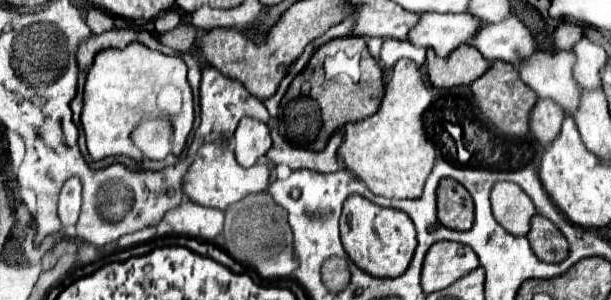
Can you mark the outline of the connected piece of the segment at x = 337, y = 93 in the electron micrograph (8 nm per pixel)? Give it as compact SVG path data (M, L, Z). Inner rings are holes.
M340 37L334 39L326 45L322 45L312 59L308 61L306 69L290 83L282 103L280 103L280 131L282 135L300 149L310 149L310 151L322 151L326 141L330 141L330 135L344 127L350 121L360 121L374 111L378 111L380 101L384 95L384 81L382 81L382 69L380 65L372 59L372 55L366 49L366 41L362 37ZM338 52L344 52L346 55L353 57L357 54L362 55L362 77L356 83L349 74L341 72L341 79L336 81L326 81L324 79L324 59L328 55L336 55Z

